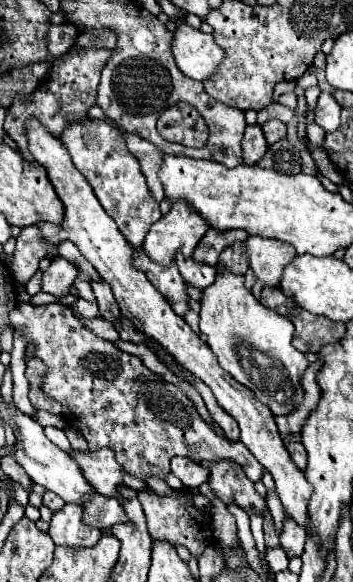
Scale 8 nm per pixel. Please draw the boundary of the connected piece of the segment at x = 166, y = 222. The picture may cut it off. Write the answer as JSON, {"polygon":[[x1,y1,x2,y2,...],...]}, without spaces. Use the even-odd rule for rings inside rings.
{"polygon":[[178,200,170,212,150,228,142,248,154,262,166,266,174,260,176,252,190,258,208,228,210,224,186,200]]}

